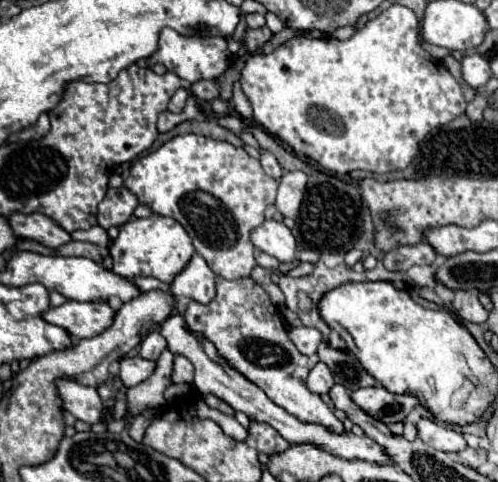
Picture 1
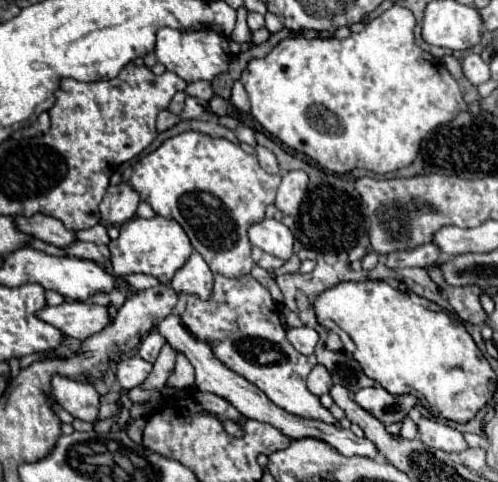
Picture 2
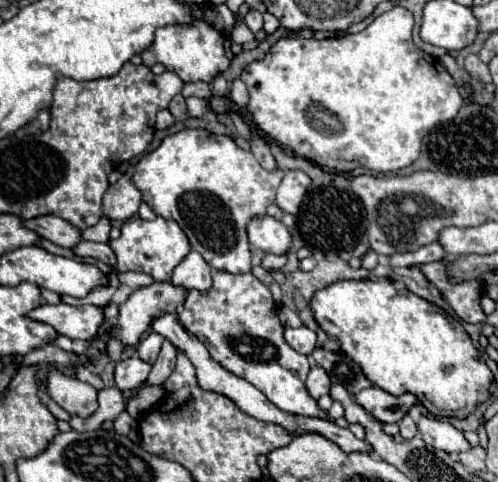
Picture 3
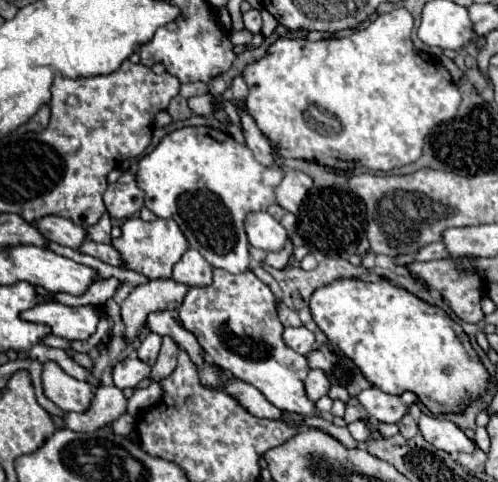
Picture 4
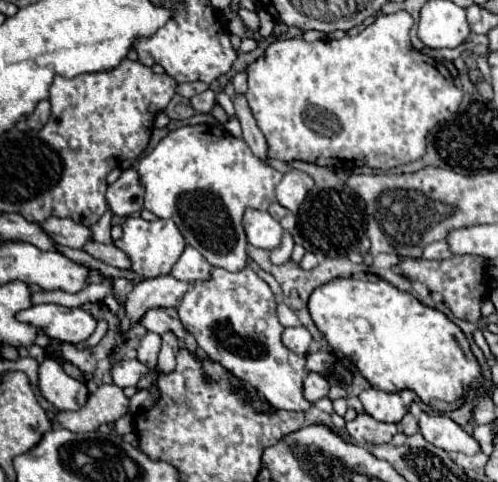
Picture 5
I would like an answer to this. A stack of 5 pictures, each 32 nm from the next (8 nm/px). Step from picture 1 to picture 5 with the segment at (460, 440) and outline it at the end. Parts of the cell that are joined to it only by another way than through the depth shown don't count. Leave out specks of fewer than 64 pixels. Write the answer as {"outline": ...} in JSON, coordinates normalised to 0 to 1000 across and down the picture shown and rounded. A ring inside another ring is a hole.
{"outline":[[[847,859],[843,896],[863,921],[871,921],[876,929],[888,929],[896,938],[956,942],[964,934],[960,917],[892,859],[876,859],[876,863]]]}

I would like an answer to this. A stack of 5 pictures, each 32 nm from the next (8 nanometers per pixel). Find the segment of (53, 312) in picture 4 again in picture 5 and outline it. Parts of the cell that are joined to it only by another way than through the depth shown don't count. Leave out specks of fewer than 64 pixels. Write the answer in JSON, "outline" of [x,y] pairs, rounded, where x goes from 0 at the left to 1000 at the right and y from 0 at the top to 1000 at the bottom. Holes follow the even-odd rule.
{"outline":[[[76,631],[36,647],[40,668],[72,672],[92,697],[124,710],[169,710],[193,685],[193,660],[169,639],[133,639],[120,631]]]}

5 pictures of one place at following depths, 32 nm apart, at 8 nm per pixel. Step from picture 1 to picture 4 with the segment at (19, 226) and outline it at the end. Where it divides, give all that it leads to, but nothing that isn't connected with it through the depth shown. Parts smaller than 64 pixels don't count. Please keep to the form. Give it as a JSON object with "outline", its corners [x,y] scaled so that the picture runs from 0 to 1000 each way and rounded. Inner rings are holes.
{"outline":[[[88,448],[80,456],[60,461],[68,473],[76,473],[76,481],[100,498],[112,502],[120,510],[137,510],[137,515],[157,515],[169,494],[173,494],[173,477],[145,465],[145,456],[129,456],[120,448]]]}

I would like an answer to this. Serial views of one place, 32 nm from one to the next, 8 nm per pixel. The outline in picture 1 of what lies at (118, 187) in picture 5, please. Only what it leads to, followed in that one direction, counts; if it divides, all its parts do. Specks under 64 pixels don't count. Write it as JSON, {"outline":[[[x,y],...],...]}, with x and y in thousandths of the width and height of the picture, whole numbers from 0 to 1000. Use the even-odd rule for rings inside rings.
{"outline":[[[217,390],[209,415],[197,423],[197,469],[205,469],[209,477],[245,469],[261,456],[273,427],[273,407],[265,407],[265,398],[257,398],[253,390]]]}

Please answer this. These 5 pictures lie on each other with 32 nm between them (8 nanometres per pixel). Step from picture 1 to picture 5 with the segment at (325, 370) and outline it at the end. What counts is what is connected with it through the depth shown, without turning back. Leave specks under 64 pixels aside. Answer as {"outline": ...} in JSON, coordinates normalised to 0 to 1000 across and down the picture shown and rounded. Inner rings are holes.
{"outline":[[[618,772],[614,788],[610,788],[610,822],[614,822],[614,830],[622,830],[631,838],[635,830],[651,826],[659,817],[659,809],[663,809],[663,797],[647,776]]]}

